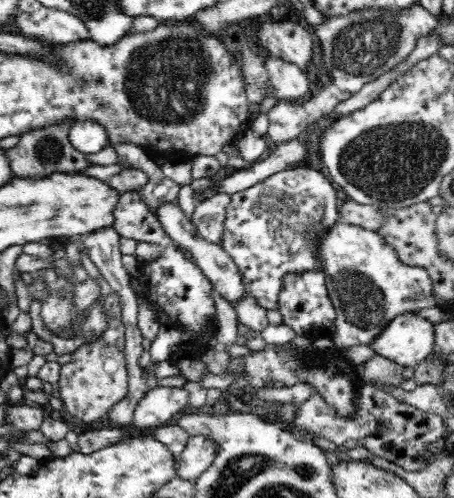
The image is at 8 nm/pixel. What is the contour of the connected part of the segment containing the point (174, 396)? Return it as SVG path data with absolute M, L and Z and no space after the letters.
M157 387L147 392L133 412L132 426L139 430L159 427L172 420L188 404L184 388Z

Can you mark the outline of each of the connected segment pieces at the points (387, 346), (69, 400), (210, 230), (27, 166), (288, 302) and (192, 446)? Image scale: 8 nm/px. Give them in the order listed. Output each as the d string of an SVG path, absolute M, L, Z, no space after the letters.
M416 312L394 318L371 346L400 367L418 366L436 348L436 323Z
M115 290L104 297L102 307L107 315L106 329L97 340L82 344L76 351L70 353L71 362L60 366L60 380L58 380L65 409L78 420L96 424L106 414L106 410L110 410L110 406L114 406L118 400L122 400L128 394L128 384L130 384L122 305Z
M216 193L195 206L190 222L196 228L198 235L208 242L216 243L218 241L222 234L225 212L229 202L229 194Z
M62 118L58 124L48 124L26 132L14 147L7 150L11 167L18 179L43 179L52 176L52 173L82 173L88 172L93 164L86 159L86 154L76 150L69 141L69 128L74 120Z
M324 270L286 275L279 294L278 308L284 317L284 325L295 335L307 338L311 343L320 338L333 340L336 334L337 313L329 297Z
M205 434L190 437L184 452L175 458L177 476L195 481L213 463L217 450L216 443Z

